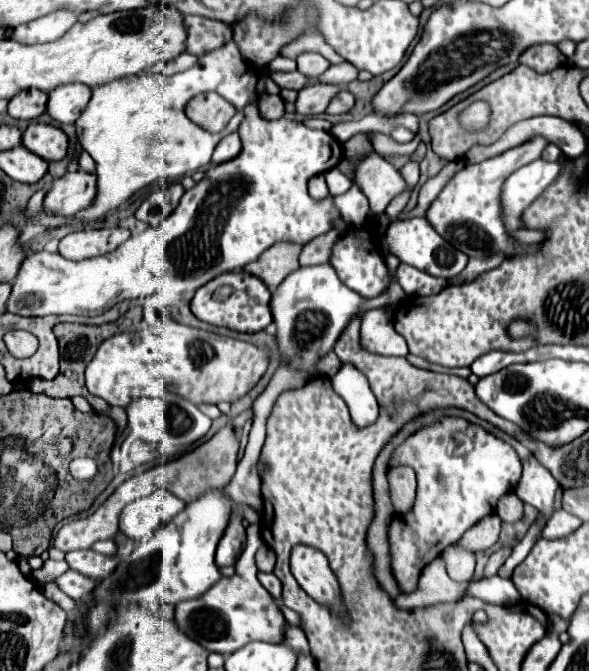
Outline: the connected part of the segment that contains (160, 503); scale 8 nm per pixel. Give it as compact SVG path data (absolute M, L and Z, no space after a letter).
M158 489L150 497L132 501L122 509L120 531L134 541L150 537L160 525L168 523L174 515L184 509L184 501L174 497L166 489Z

